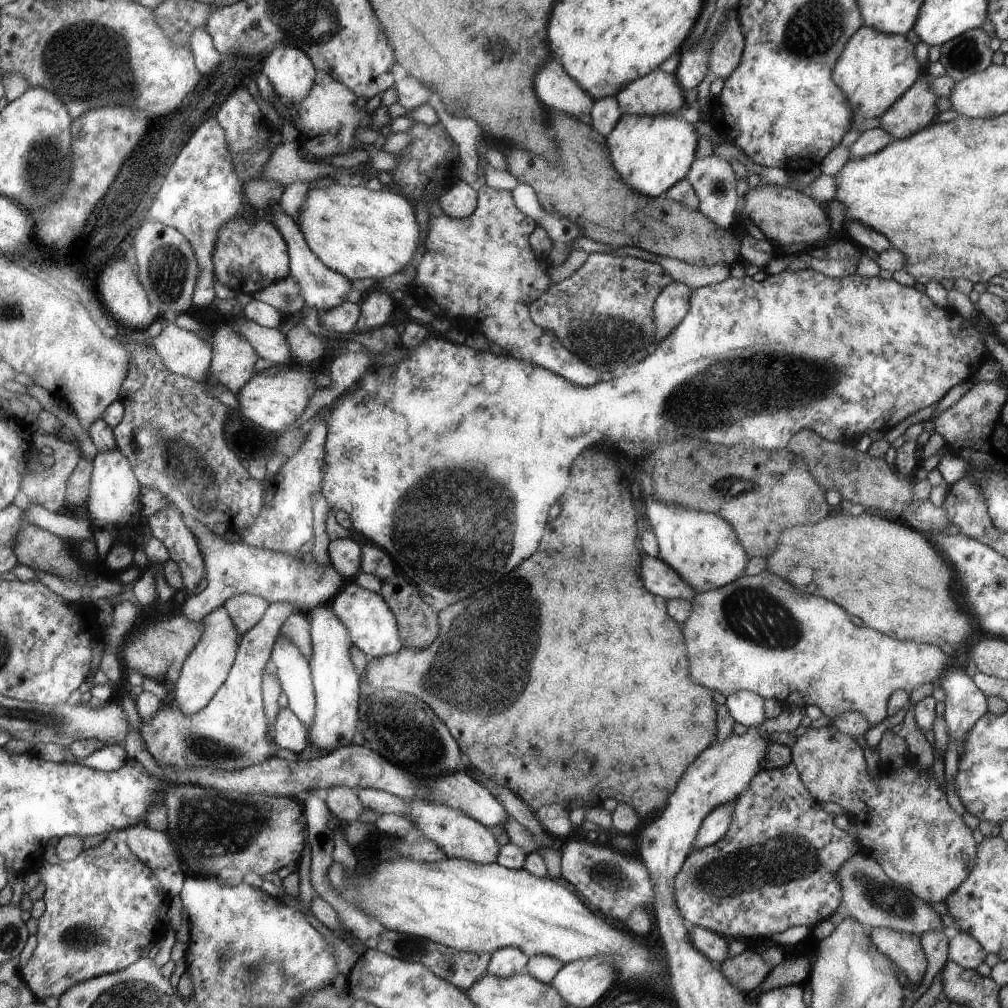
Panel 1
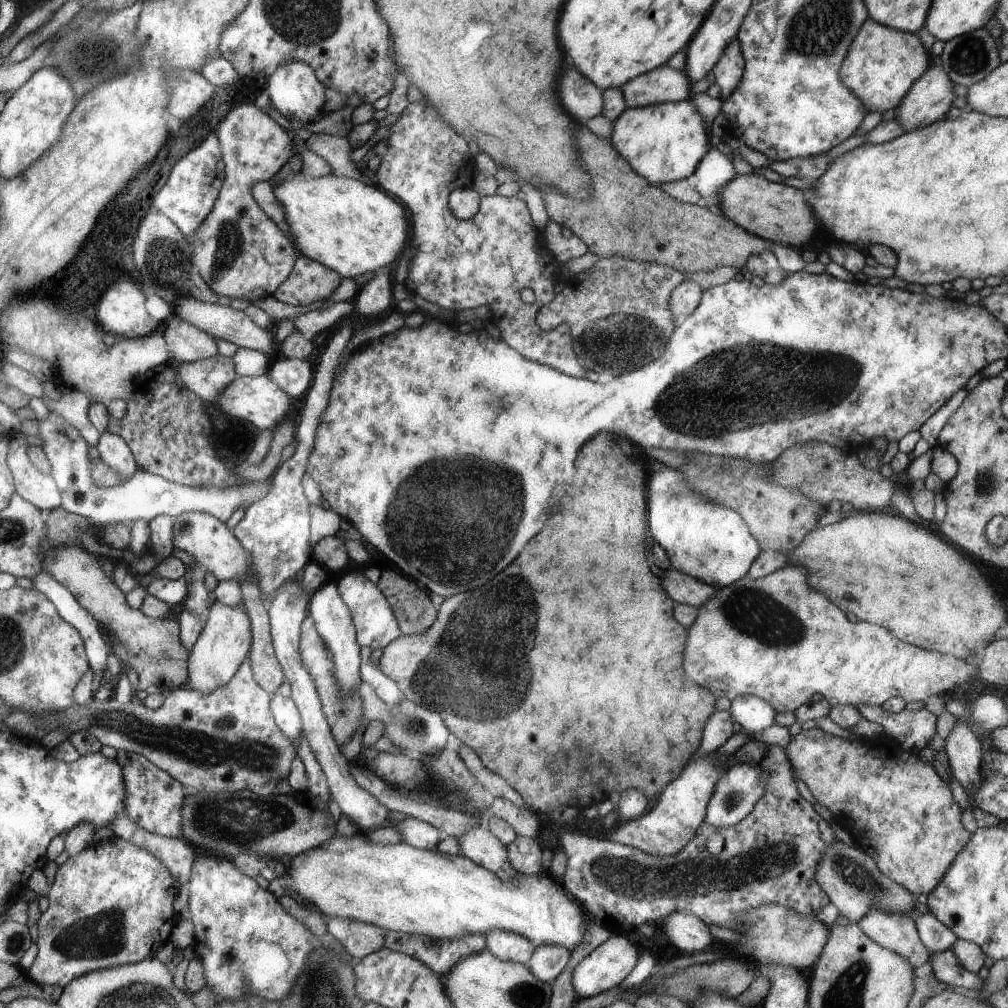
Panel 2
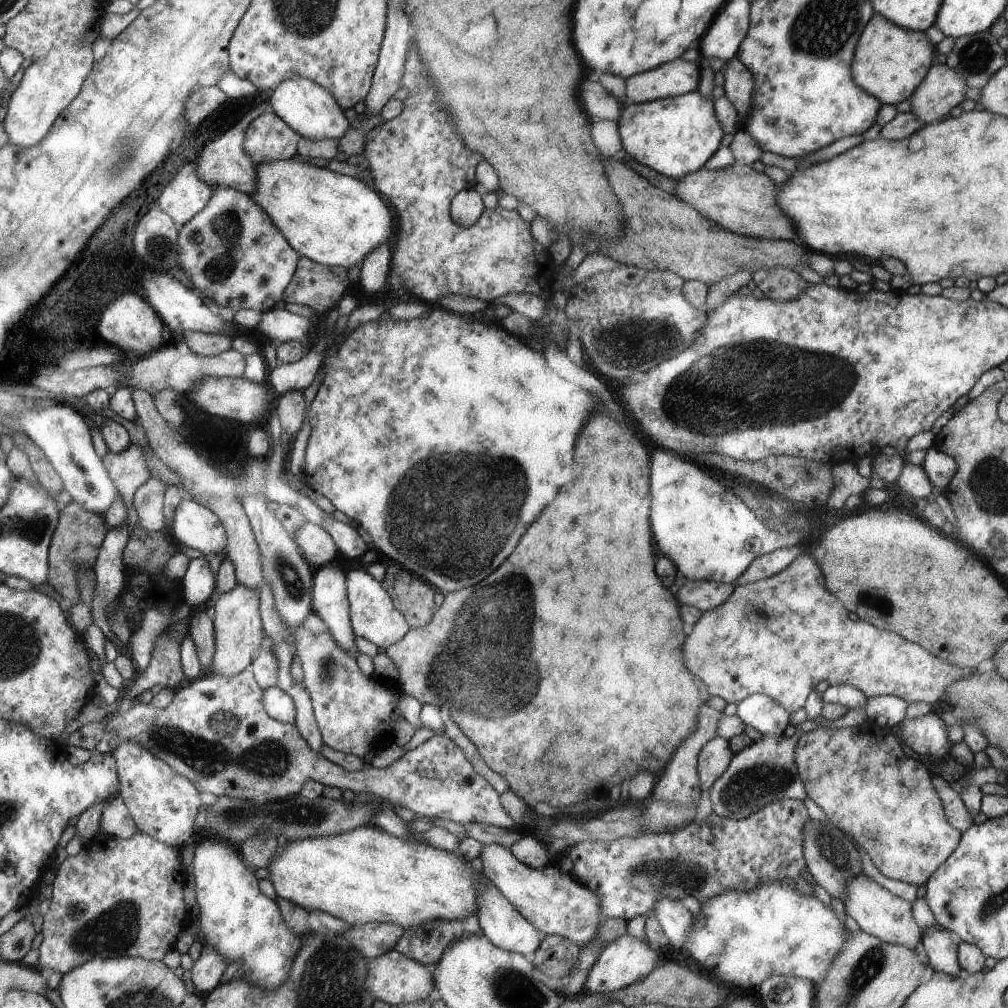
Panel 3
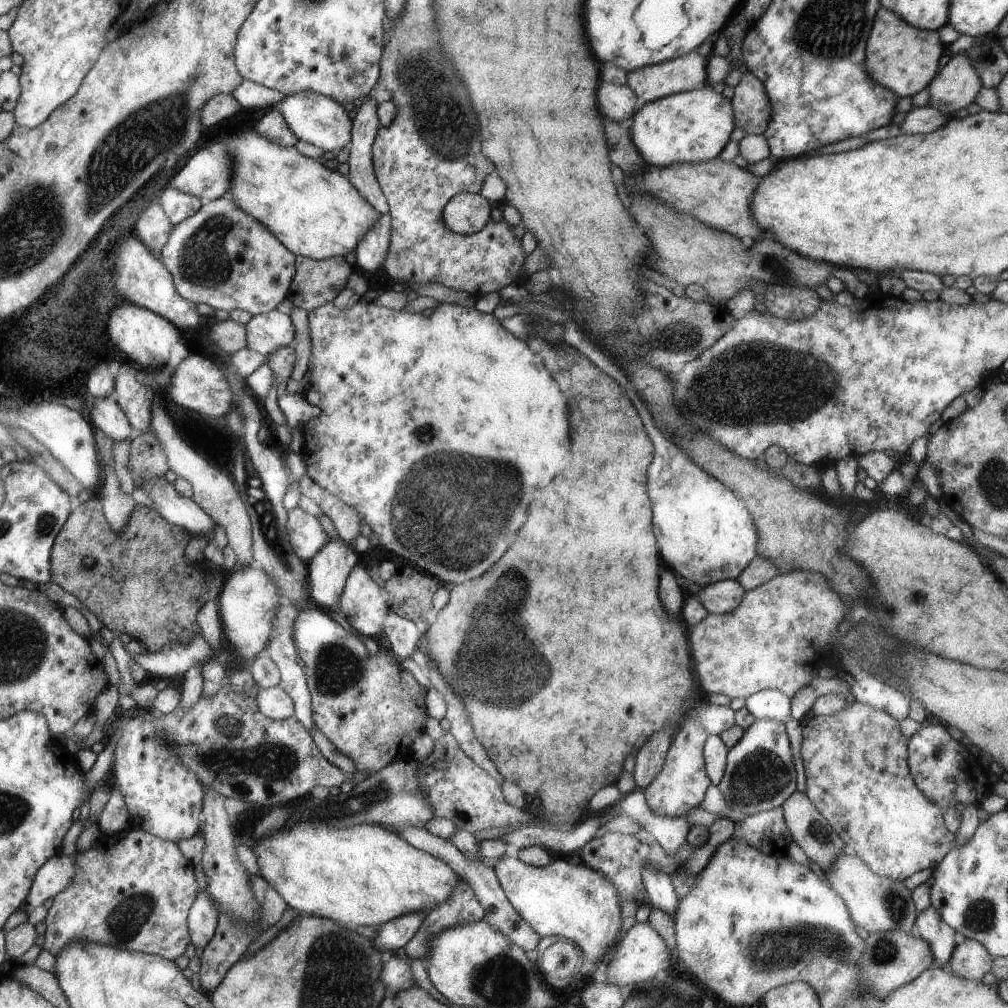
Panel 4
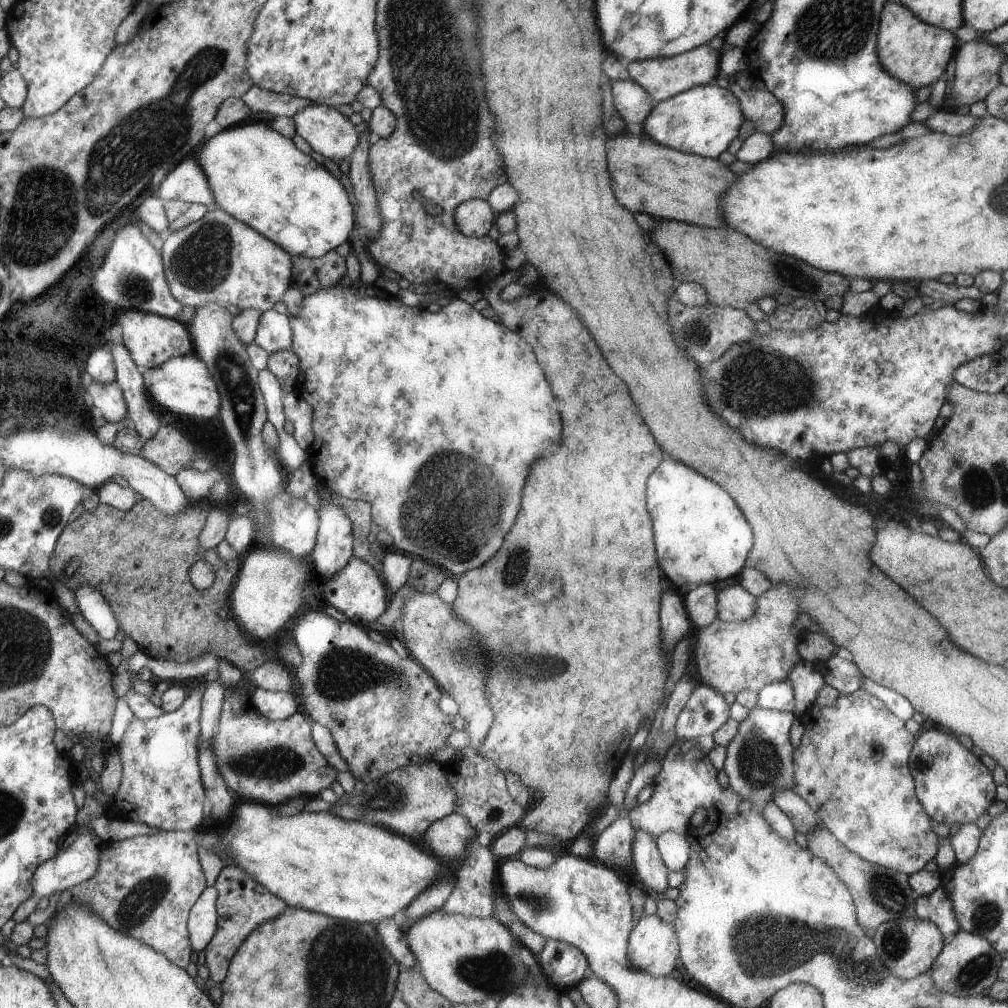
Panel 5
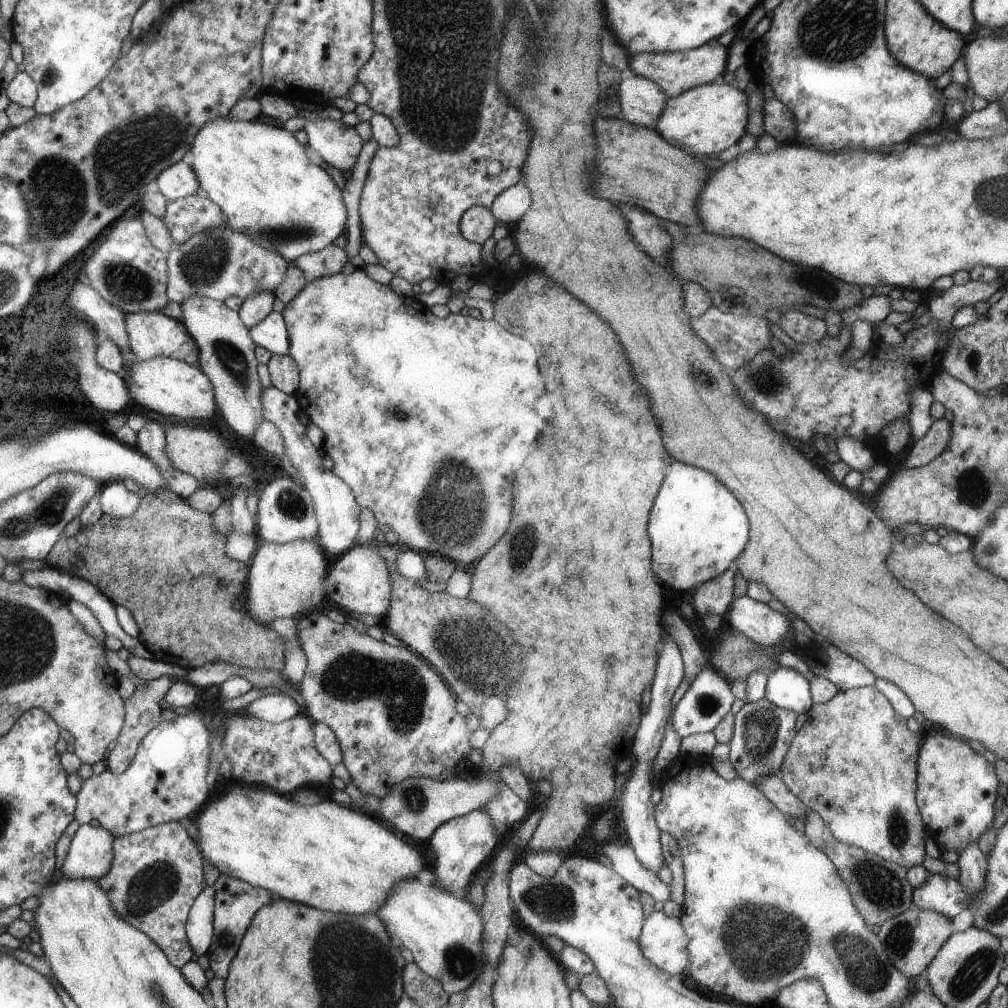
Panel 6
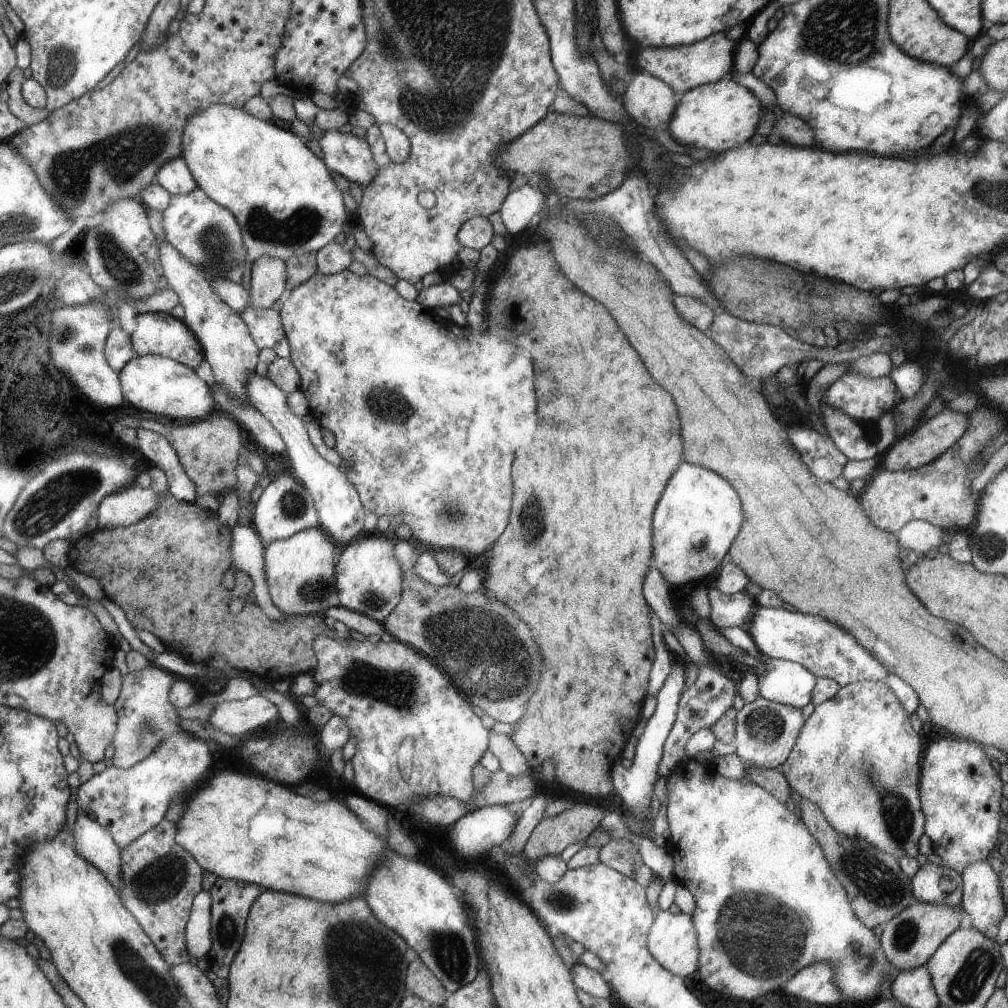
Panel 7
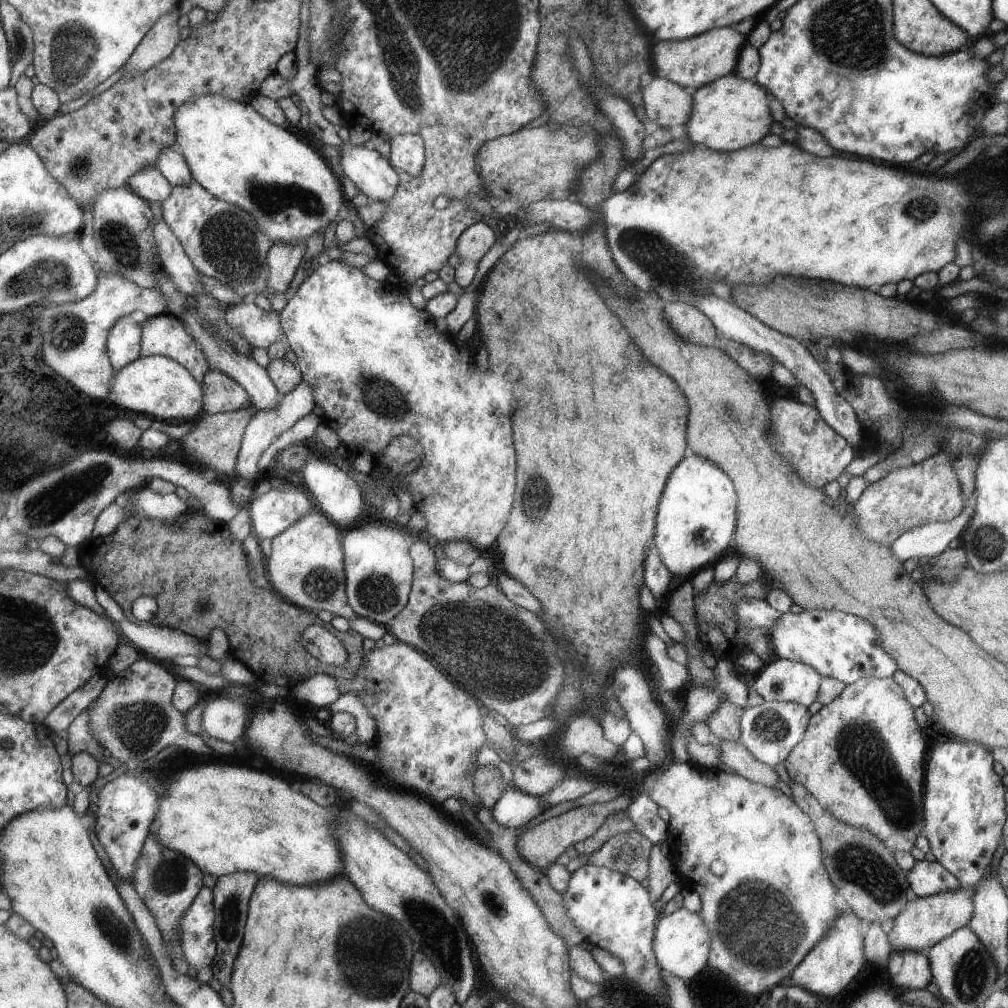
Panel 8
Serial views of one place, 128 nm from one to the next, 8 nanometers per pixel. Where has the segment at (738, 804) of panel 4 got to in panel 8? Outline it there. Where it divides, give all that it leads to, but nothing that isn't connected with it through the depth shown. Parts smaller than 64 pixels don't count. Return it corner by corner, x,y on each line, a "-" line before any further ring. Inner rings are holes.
765,701
762,704
745,708
740,720
742,746
764,764
771,767
784,762
794,747
804,738
812,714
808,707
788,701

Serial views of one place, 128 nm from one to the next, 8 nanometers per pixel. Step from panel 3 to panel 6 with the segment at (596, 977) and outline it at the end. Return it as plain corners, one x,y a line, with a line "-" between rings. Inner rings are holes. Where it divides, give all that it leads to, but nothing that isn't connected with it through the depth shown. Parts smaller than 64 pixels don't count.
664,911
647,915
640,942
644,956
672,975
680,974
691,960
688,948
690,938
683,922

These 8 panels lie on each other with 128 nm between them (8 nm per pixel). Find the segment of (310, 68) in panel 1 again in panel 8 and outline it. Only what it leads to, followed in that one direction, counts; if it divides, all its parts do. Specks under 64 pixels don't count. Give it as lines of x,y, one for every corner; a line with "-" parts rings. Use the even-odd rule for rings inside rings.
342,144
340,150
340,168
344,175
348,176
357,186
360,193
367,196
372,205
379,202
388,202
392,200
400,188
400,178
388,158
382,156
375,147
365,144
360,146
348,146

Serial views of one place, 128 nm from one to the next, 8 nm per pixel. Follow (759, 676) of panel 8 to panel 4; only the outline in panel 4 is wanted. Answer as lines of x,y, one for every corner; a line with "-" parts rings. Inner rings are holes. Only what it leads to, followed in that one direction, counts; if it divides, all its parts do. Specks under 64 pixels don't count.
776,688
760,690
749,696
745,706
755,720
782,720
782,724
786,724
792,719
791,698

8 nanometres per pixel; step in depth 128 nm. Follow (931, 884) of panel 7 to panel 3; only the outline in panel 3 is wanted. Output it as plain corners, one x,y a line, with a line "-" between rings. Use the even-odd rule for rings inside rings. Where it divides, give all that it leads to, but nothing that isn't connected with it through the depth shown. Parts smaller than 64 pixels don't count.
938,924
938,928
923,931
920,950
926,951
928,964
935,972
958,976
962,970
957,959
958,941
952,933

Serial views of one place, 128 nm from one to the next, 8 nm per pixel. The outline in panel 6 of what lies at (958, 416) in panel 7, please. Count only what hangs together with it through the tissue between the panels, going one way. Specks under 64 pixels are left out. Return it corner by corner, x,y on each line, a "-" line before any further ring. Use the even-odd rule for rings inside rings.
943,418
934,421
923,438
913,444
912,450
902,464
908,469
930,464
946,450
950,436
952,436
952,426
948,420

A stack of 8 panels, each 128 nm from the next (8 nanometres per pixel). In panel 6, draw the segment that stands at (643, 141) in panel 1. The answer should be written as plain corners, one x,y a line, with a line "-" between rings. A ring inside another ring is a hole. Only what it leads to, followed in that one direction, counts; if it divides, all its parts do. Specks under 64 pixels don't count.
720,80
691,88
680,96
671,97
666,110
660,115
655,131
663,136
664,140
679,146
693,157
710,156
738,144
744,138
748,124
746,118
748,118
746,94

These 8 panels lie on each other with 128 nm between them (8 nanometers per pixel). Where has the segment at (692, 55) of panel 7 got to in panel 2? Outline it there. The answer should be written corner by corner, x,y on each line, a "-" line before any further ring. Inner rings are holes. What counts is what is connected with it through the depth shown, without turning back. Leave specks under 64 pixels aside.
664,65
629,80
621,88
627,108
644,108
686,100
690,79
685,71

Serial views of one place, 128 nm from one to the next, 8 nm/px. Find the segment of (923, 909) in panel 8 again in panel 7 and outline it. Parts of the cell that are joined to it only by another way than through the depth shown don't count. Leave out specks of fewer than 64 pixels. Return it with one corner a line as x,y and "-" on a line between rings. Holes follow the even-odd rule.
918,901
885,923
879,936
882,952
886,953
887,959
899,970
924,966
955,930
960,928
961,920
962,909
958,906

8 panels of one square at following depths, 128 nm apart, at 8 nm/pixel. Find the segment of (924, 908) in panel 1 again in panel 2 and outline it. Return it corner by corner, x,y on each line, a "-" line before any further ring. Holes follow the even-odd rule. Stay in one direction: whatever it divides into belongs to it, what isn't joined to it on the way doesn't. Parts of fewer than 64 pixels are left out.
838,839
828,848
822,862
818,864
818,881
820,888
824,889
832,904
838,908
839,914
853,923
858,922
872,906
887,909
888,912
908,912
917,901
917,896
905,886
886,878
866,852
859,847
849,847

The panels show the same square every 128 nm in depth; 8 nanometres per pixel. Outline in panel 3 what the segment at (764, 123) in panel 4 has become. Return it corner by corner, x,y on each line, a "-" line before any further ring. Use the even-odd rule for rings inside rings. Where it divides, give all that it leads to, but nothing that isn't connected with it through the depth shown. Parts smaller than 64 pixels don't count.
737,56
727,61
722,74
724,74
725,95
736,108
737,127
743,129
746,120
751,119
753,111
755,76
743,61
738,60

